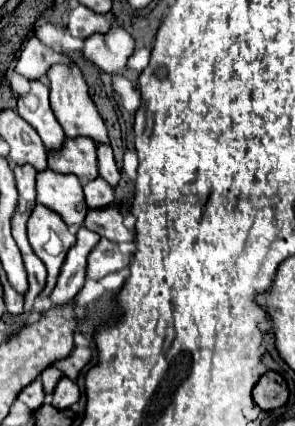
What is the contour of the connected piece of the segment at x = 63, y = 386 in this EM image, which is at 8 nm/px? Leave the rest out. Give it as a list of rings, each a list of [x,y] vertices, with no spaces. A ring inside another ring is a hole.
[[[63,376],[57,382],[55,390],[53,390],[53,402],[51,404],[55,408],[63,410],[63,408],[69,408],[71,404],[75,404],[77,400],[79,400],[79,388],[77,388],[77,384],[71,382],[67,376]]]

